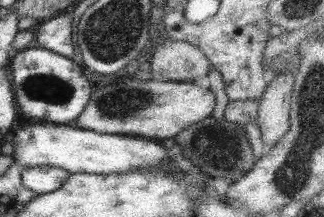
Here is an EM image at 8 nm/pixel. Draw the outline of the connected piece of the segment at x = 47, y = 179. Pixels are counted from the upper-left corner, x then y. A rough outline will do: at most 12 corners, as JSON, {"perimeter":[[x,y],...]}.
{"perimeter":[[48,166],[20,171],[22,185],[37,195],[54,191],[70,173]]}

